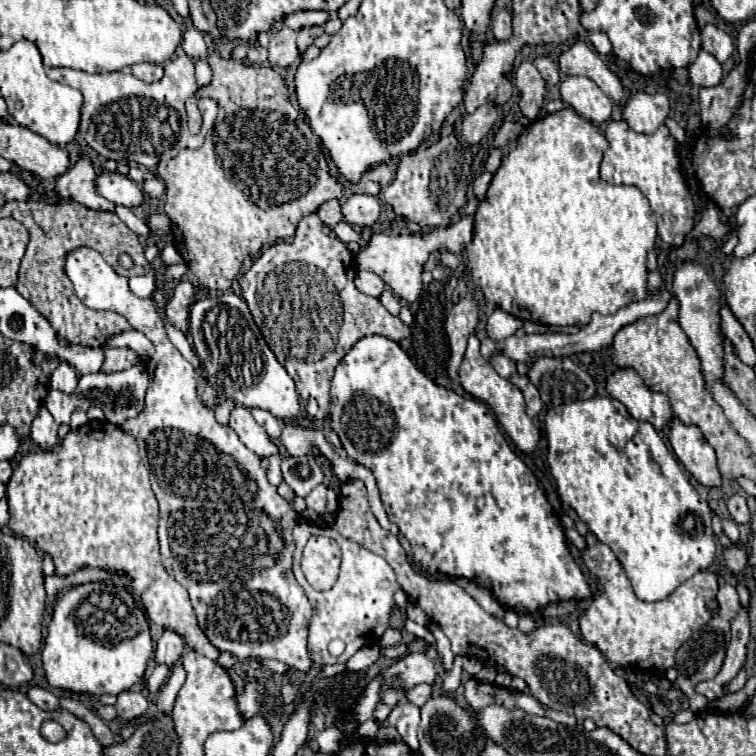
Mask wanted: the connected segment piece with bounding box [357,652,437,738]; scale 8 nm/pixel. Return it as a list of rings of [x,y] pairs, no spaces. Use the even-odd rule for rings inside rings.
[[[415,652],[415,654],[407,654],[405,658],[399,658],[393,666],[385,668],[381,676],[383,676],[383,684],[379,690],[381,700],[373,716],[367,722],[363,722],[357,730],[357,734],[363,738],[375,738],[379,730],[379,722],[383,722],[389,716],[393,706],[405,700],[405,694],[413,686],[423,682],[433,684],[437,670],[435,670],[435,664],[423,652]]]

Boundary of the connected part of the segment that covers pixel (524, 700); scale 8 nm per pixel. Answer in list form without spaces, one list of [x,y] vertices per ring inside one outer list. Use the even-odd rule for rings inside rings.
[[[469,678],[465,684],[465,700],[471,706],[471,710],[479,712],[485,706],[497,704],[497,706],[505,706],[509,710],[525,710],[527,714],[535,714],[535,716],[545,716],[551,718],[555,722],[561,722],[565,726],[575,726],[575,718],[565,714],[565,712],[555,712],[549,708],[543,708],[533,696],[525,694],[525,692],[517,692],[517,690],[509,690],[497,684],[487,684],[487,682],[479,682],[475,678]]]

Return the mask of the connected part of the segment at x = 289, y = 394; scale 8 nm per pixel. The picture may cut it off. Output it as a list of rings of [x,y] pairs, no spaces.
[[[233,292],[207,296],[191,306],[189,332],[193,336],[195,354],[203,362],[203,374],[227,390],[227,394],[245,408],[261,408],[279,420],[295,420],[301,416],[295,384],[285,368],[269,350],[259,328],[255,326],[245,300]]]

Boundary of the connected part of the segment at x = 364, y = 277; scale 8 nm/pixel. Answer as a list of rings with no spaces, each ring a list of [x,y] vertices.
[[[359,270],[357,272],[355,286],[357,286],[357,290],[361,290],[363,294],[369,294],[369,296],[379,296],[381,290],[385,288],[383,280],[377,274],[369,272],[369,270]]]

